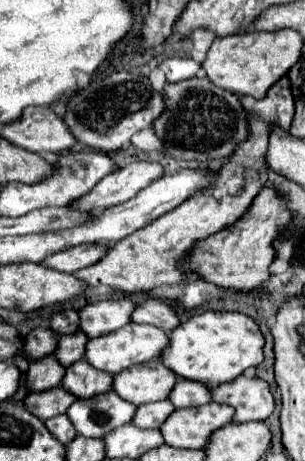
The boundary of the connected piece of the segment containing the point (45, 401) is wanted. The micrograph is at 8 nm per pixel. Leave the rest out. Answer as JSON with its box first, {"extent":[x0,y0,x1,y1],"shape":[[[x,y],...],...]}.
{"extent":[24,386,76,420],"shape":[[[56,386],[56,388],[46,390],[46,392],[28,394],[26,400],[24,400],[24,408],[28,408],[36,418],[48,420],[52,416],[64,414],[74,400],[76,398],[70,392],[66,392],[60,386]]]}

